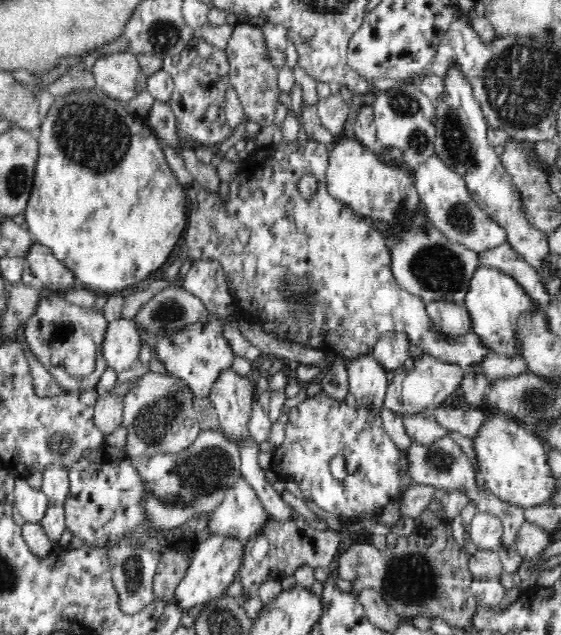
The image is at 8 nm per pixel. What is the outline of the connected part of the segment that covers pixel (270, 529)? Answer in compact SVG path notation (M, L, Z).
M294 509L284 521L268 517L256 537L248 539L244 544L245 560L239 570L245 598L258 595L260 585L268 580L280 582L284 577L294 575L296 569L302 565L309 565L312 569L316 566L328 567L334 563L340 541L342 532L314 528L302 515L294 512Z

